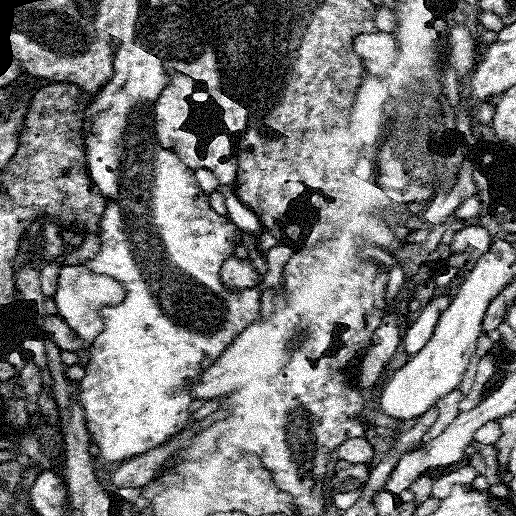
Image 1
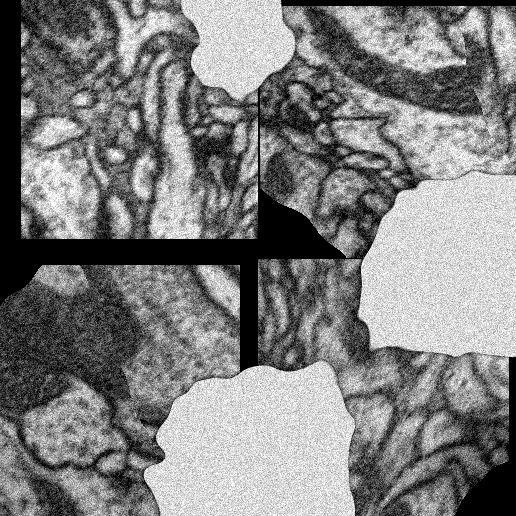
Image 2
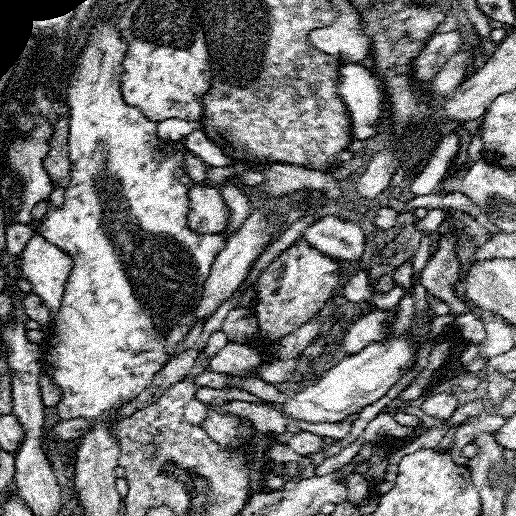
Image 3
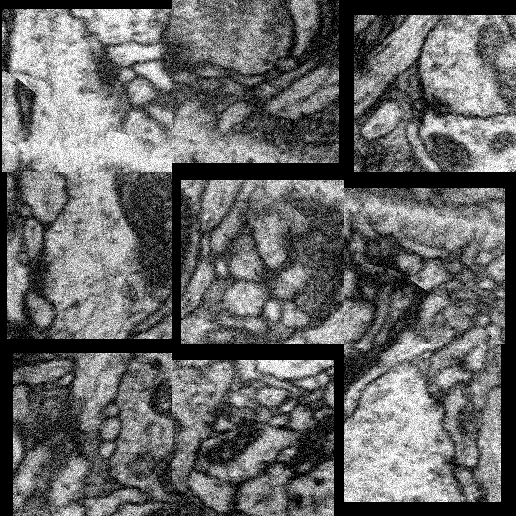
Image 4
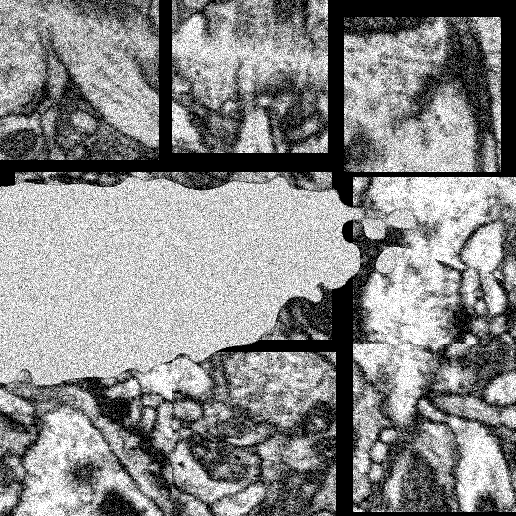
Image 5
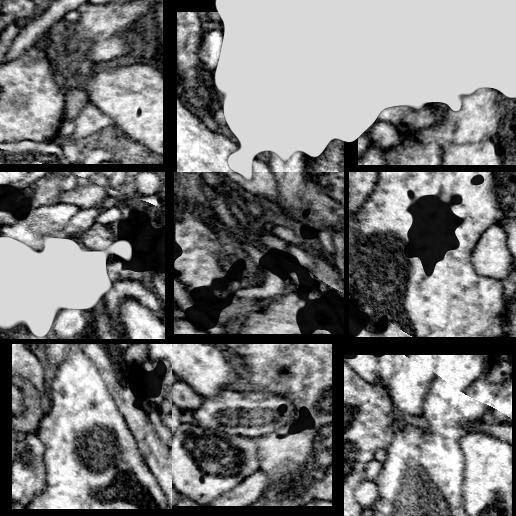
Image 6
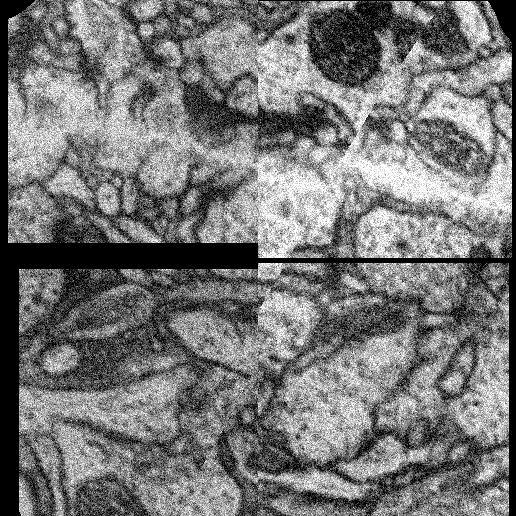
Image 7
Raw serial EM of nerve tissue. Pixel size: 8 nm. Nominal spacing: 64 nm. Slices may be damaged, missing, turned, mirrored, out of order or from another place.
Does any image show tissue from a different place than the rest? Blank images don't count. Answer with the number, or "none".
none

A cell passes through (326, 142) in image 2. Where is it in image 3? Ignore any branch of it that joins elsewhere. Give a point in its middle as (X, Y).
(17, 236)

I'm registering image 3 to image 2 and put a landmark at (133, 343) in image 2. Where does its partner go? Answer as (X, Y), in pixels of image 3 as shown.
(252, 87)

